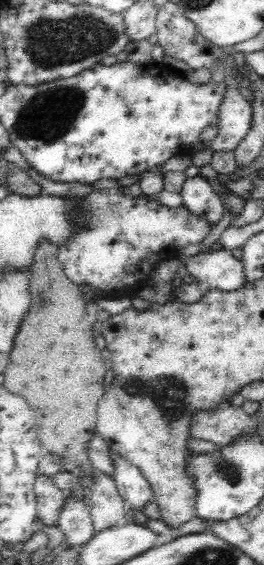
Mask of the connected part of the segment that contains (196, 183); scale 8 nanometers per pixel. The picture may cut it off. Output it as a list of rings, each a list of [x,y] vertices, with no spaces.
[[[197,174],[183,180],[180,191],[183,207],[203,217],[209,224],[217,224],[223,216],[224,204],[207,178]]]

